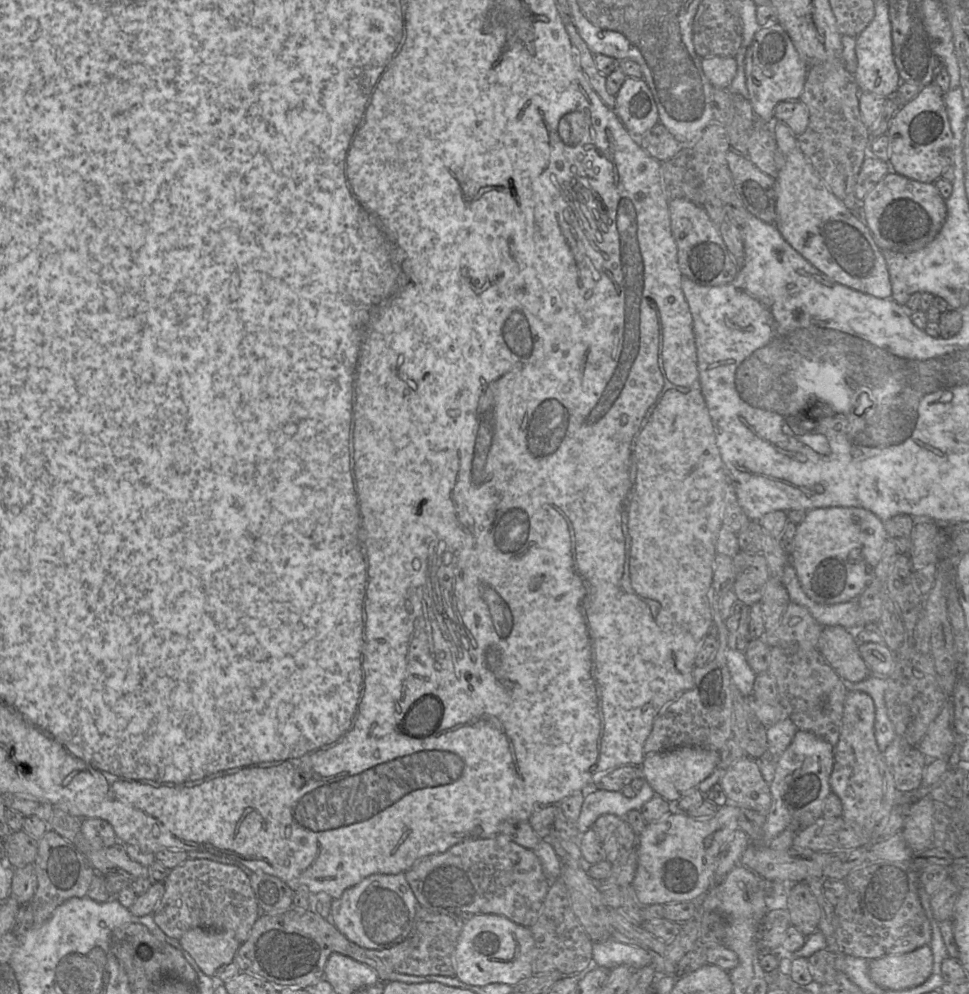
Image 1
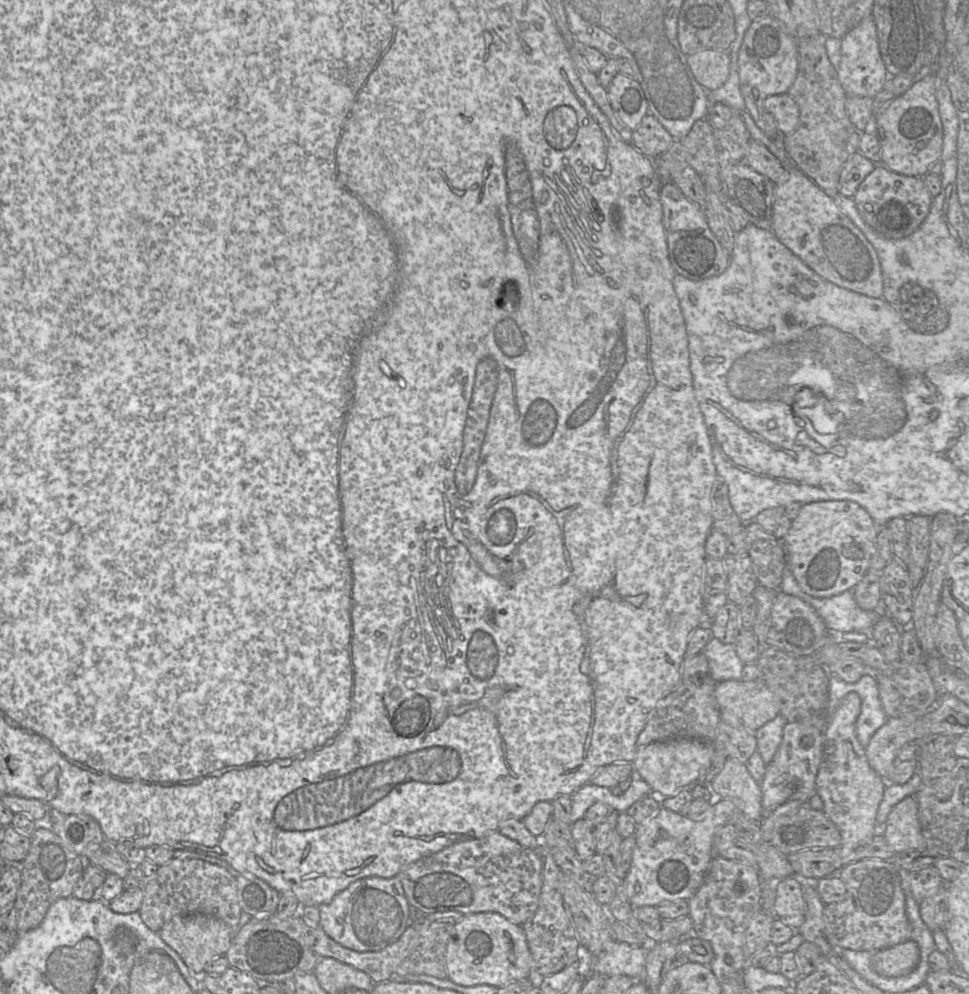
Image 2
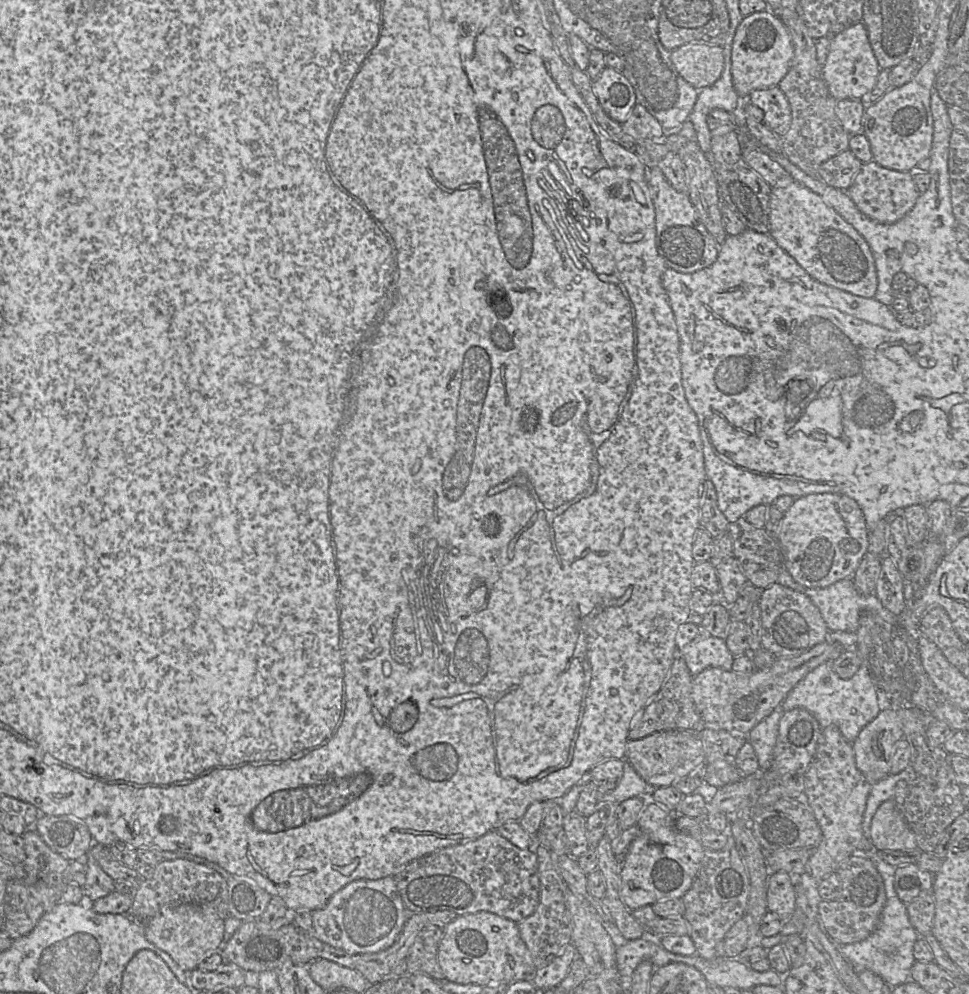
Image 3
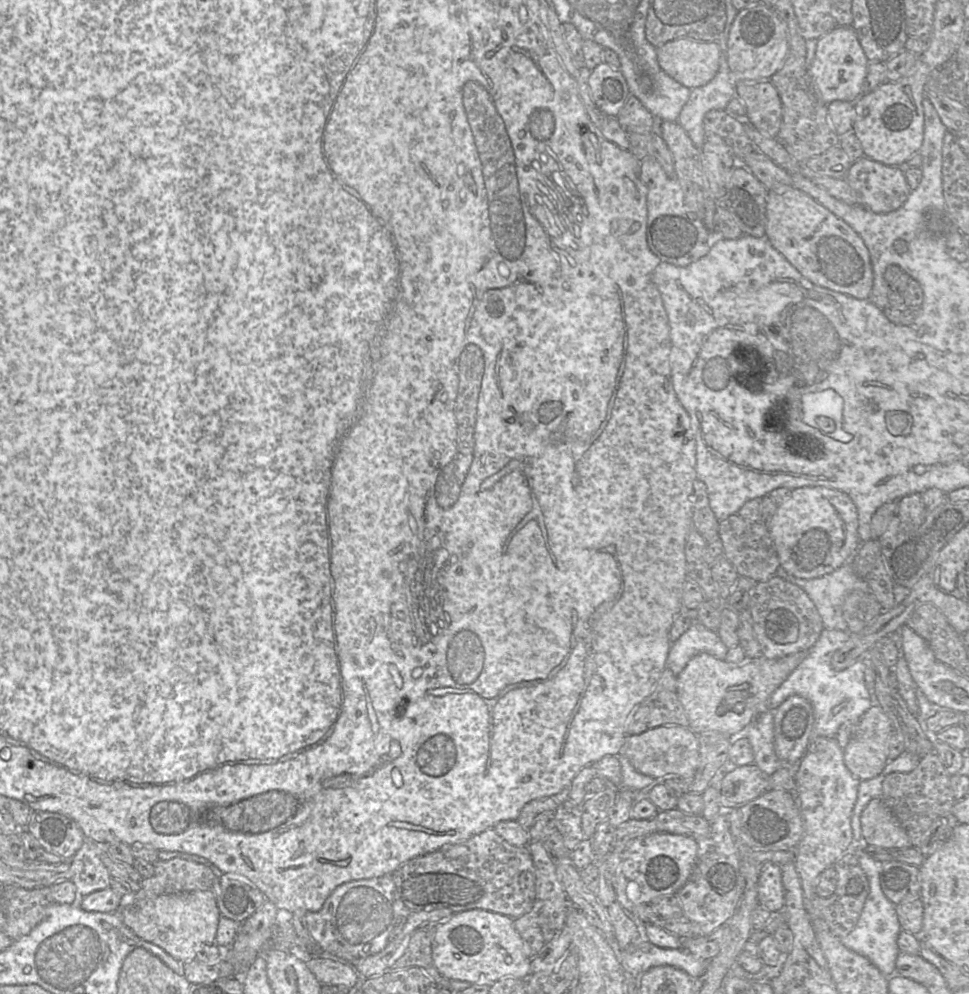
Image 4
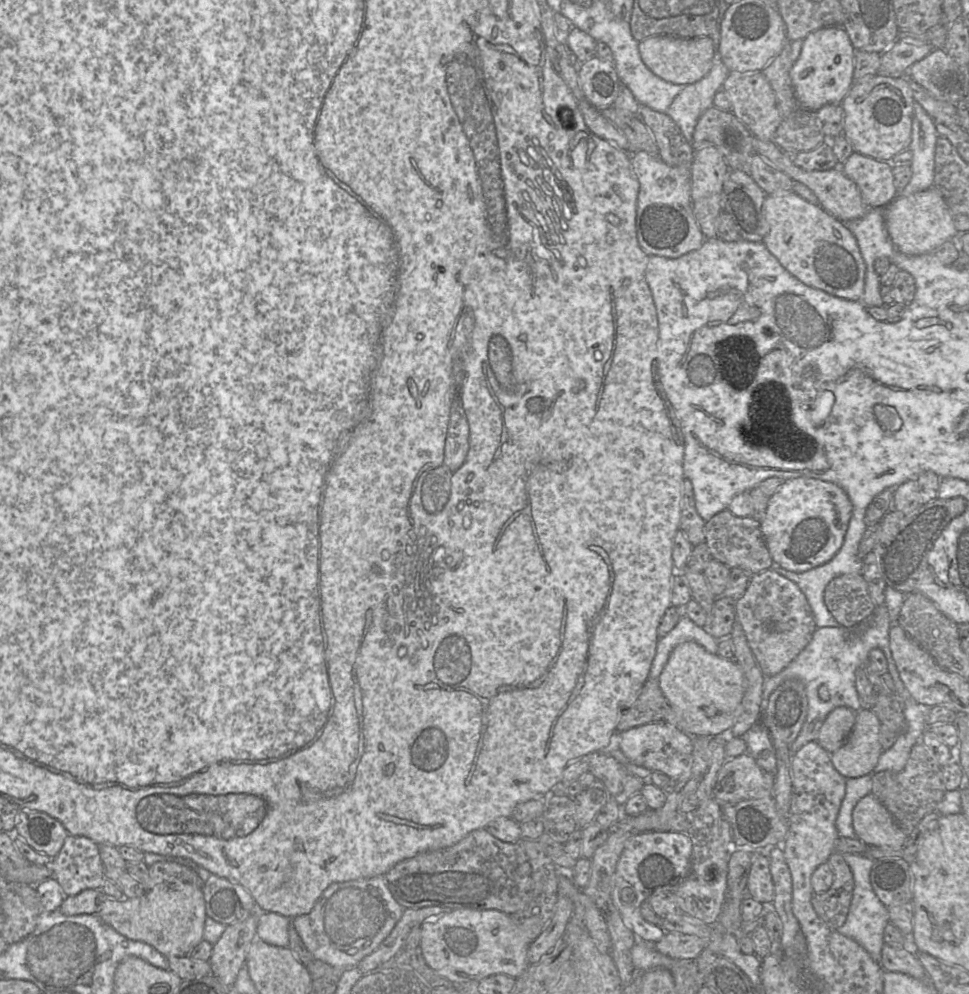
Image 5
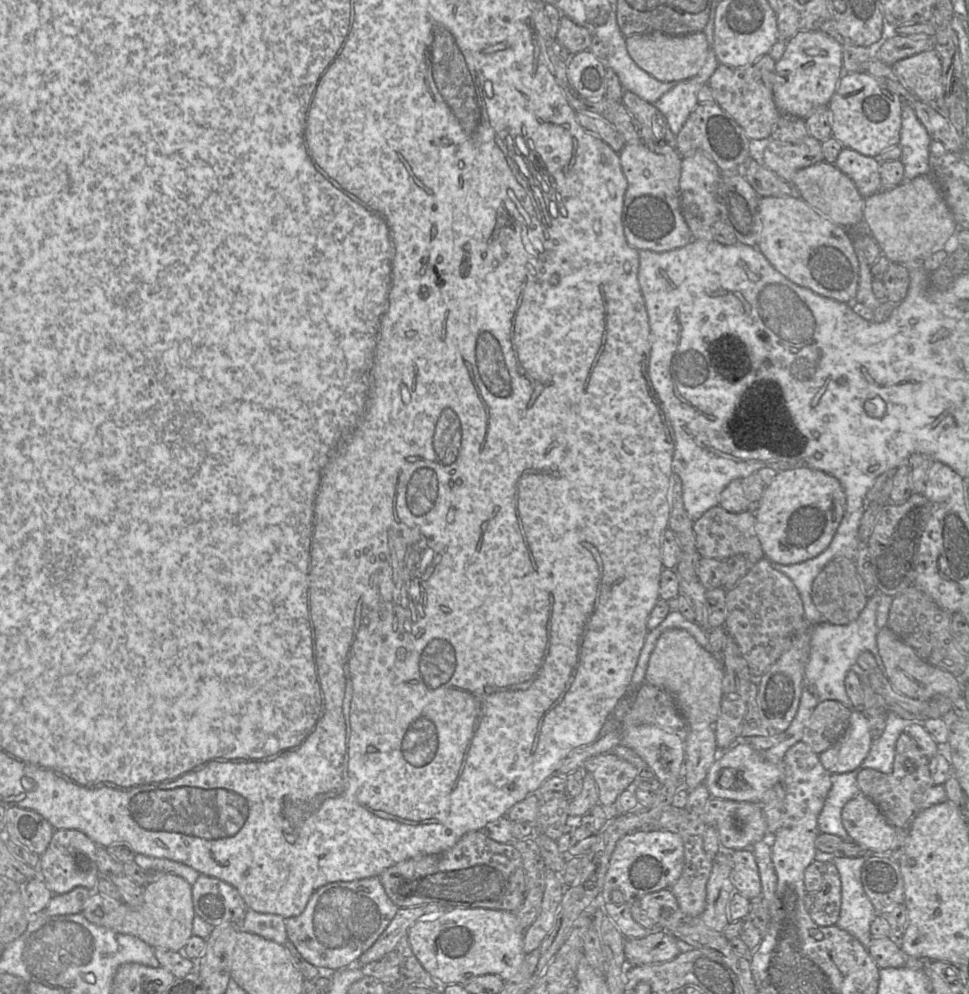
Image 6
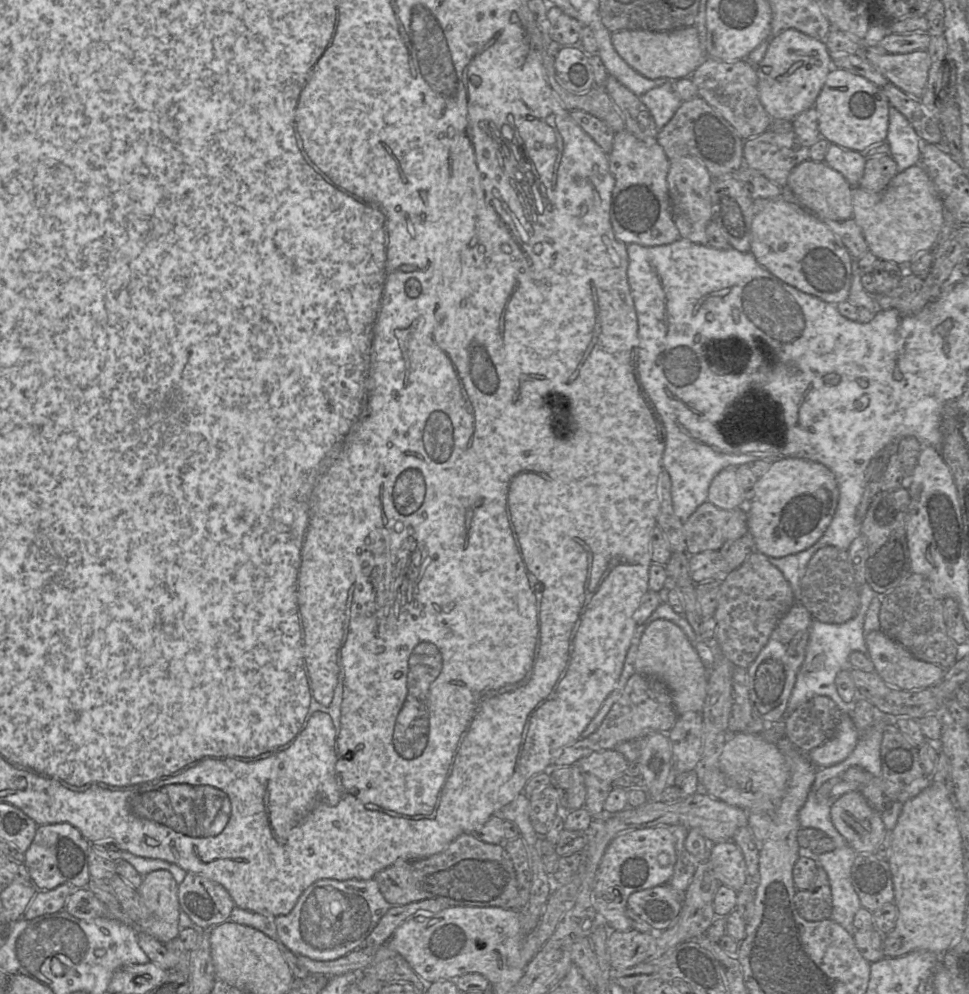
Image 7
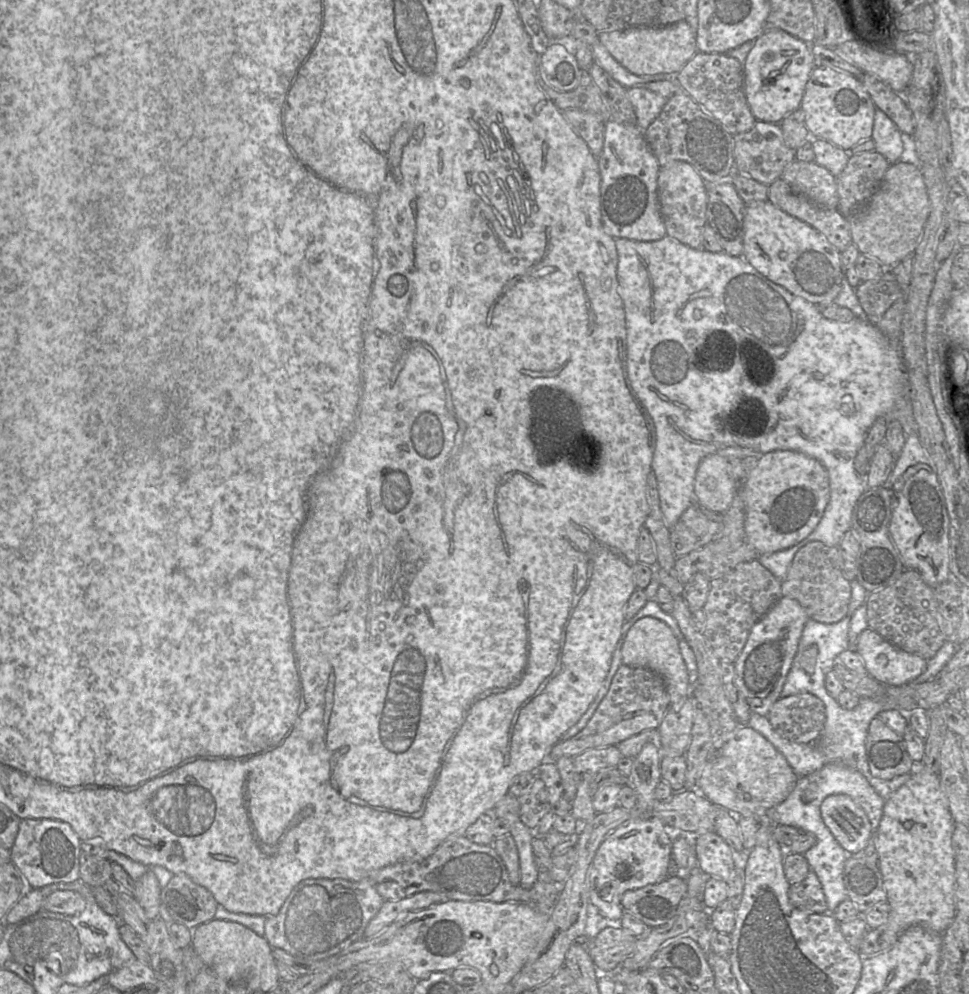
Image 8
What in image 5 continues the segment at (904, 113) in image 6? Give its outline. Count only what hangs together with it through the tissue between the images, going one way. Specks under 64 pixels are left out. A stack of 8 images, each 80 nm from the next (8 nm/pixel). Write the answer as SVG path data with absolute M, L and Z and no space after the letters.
M914 103L911 142L909 150L912 159L909 163L912 177L909 184L899 192L901 196L908 196L934 186L934 157L935 145L939 135L932 118L925 109Z

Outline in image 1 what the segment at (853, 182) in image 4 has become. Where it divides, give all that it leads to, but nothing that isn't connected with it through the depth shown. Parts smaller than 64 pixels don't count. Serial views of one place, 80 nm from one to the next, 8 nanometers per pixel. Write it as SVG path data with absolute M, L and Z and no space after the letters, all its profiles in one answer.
M891 171L861 200L861 215L881 250L911 253L935 239L945 222L947 209L934 184L917 182Z

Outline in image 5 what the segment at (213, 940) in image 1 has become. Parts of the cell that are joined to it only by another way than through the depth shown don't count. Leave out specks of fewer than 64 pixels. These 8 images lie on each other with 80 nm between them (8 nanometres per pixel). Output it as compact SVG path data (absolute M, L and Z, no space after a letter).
M181 881L160 883L138 898L115 900L103 895L97 915L121 935L149 944L166 957L190 957L194 947L203 940L204 924L207 918L201 888Z

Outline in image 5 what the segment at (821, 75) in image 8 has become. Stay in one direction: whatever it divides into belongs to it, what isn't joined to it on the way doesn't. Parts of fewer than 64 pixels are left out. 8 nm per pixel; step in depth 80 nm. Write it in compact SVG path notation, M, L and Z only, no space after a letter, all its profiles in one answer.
M874 75L856 80L841 102L844 111L842 135L854 152L863 156L890 162L899 152L909 148L914 97L910 80L905 76Z

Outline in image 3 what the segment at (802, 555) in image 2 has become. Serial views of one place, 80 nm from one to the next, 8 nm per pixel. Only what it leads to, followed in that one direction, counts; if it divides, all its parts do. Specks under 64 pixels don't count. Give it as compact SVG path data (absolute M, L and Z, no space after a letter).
M815 493L794 498L777 525L775 538L783 553L784 568L793 579L807 588L825 588L853 576L868 552L869 534L863 512L852 498L837 493Z

